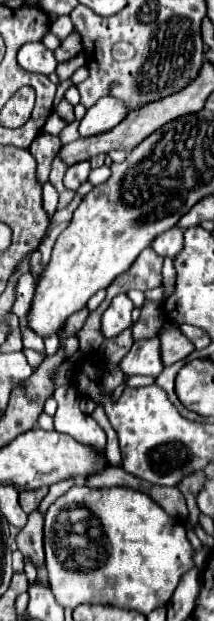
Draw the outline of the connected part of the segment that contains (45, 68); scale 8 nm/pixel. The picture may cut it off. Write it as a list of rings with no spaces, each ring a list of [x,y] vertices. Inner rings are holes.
[[[41,42],[23,44],[17,54],[17,62],[27,72],[39,72],[39,74],[51,74],[57,66],[53,52],[49,48],[45,48]]]

